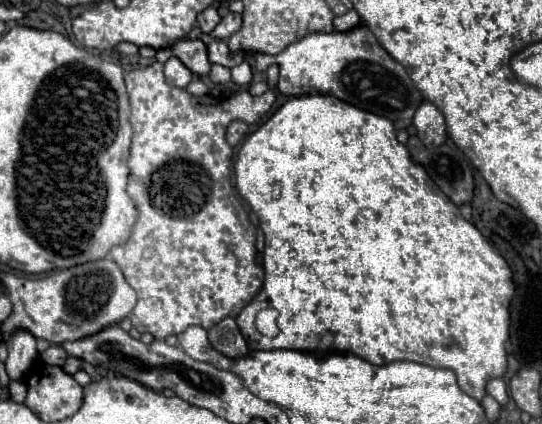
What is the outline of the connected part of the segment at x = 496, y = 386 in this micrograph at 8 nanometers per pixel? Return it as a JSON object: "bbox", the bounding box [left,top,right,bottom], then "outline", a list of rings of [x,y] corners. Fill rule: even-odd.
{"bbox":[486,378,508,406],"outline":[[[502,378],[490,380],[488,386],[486,386],[486,390],[488,390],[488,394],[490,394],[498,404],[502,404],[502,406],[508,404],[508,386],[506,386],[506,382],[504,382]]]}

